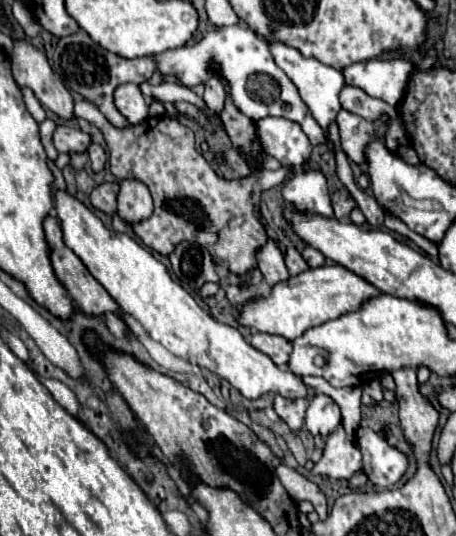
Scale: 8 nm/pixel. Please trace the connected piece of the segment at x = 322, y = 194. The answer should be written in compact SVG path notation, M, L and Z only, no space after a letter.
M295 169L289 183L283 187L283 197L299 213L333 217L327 181L317 169Z

